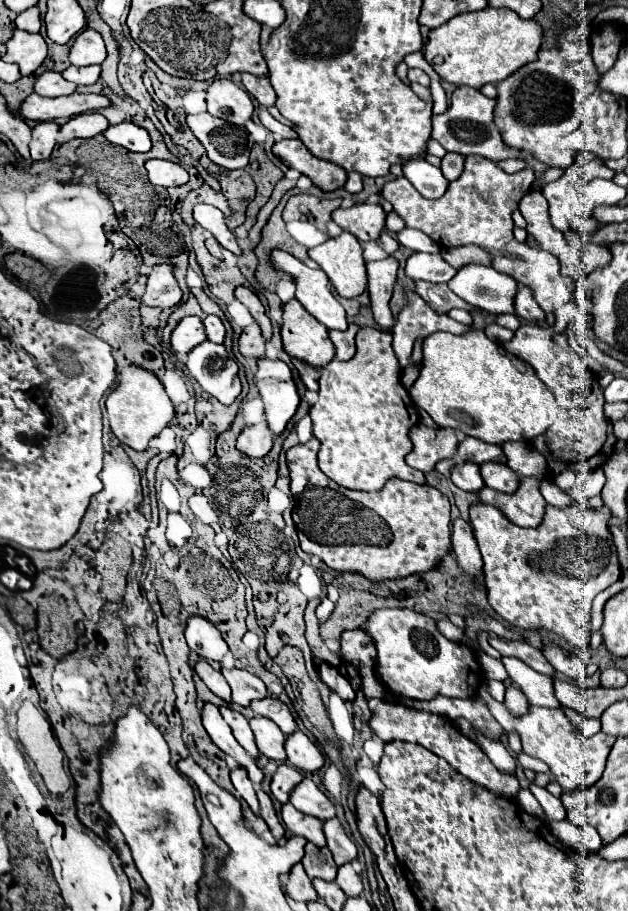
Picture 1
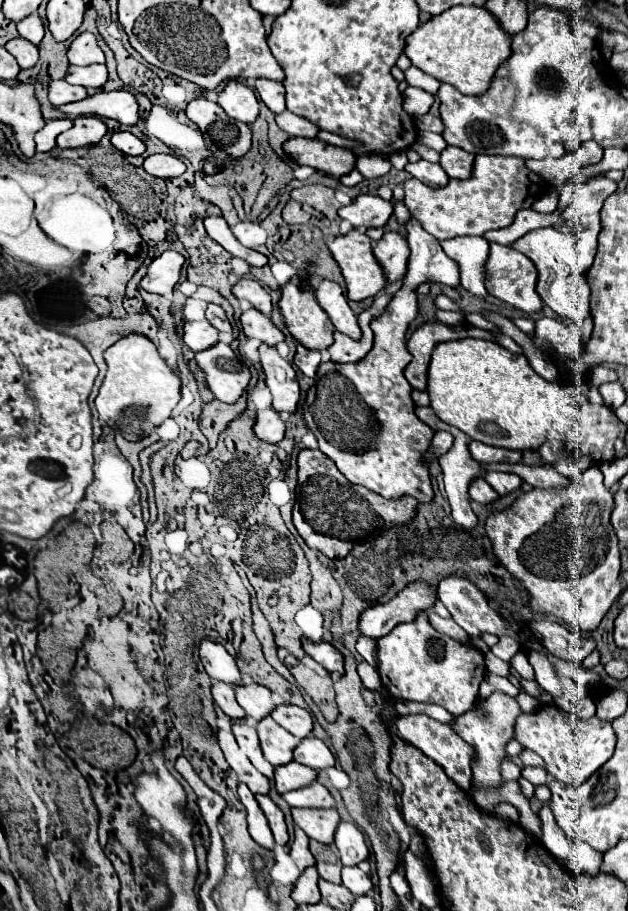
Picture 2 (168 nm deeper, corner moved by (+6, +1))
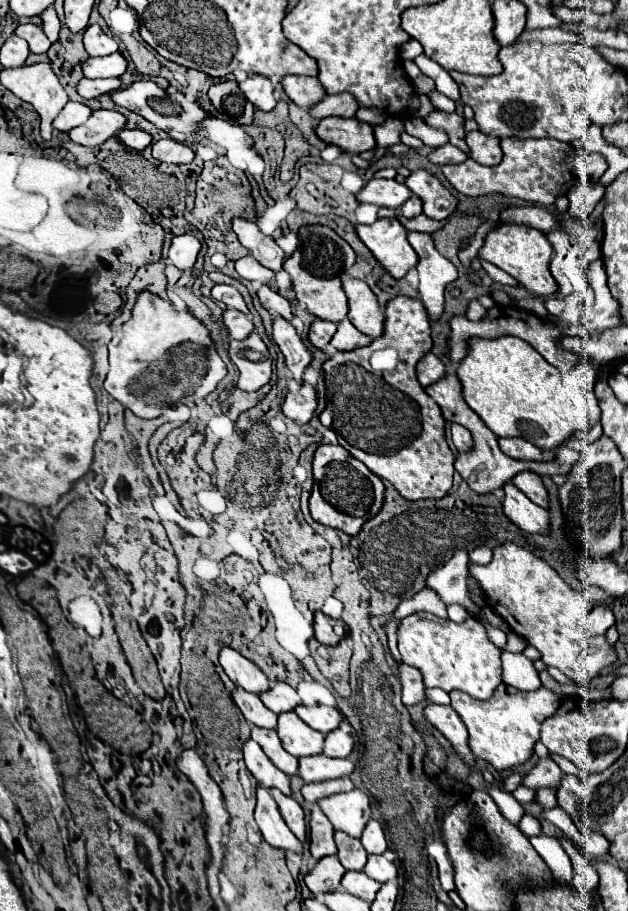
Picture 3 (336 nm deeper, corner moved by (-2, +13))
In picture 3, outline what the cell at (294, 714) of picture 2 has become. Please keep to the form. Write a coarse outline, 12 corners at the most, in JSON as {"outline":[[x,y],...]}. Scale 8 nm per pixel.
{"outline":[[299,705],[295,713],[315,731],[339,727],[339,711],[325,705]]}

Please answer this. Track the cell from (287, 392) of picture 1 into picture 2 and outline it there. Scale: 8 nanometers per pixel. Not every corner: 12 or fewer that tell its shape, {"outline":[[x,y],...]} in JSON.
{"outline":[[275,347],[259,353],[273,409],[293,413],[299,403],[295,369]]}

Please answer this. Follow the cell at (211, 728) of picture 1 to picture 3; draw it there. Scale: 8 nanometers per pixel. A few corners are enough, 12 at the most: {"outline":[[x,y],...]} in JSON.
{"outline":[[253,739],[243,745],[243,759],[263,787],[291,795],[289,777],[271,763]]}

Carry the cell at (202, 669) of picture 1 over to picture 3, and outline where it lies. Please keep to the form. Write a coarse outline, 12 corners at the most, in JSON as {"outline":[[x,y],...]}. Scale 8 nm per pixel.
{"outline":[[235,687],[231,697],[253,725],[275,729],[277,715],[259,695]]}

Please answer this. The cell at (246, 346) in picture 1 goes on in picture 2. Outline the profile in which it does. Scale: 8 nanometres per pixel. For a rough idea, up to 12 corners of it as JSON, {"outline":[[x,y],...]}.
{"outline":[[255,307],[241,315],[243,333],[277,345],[285,333]]}

